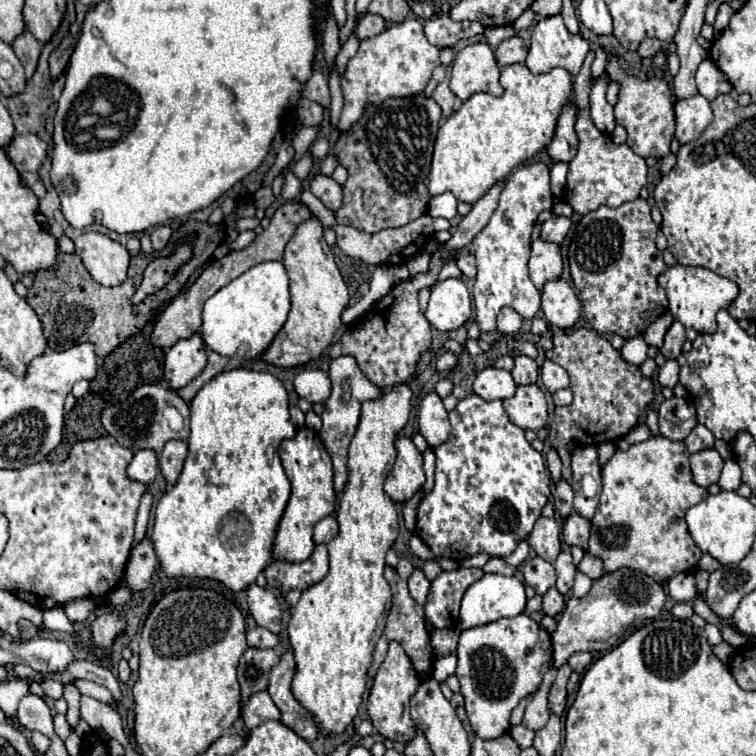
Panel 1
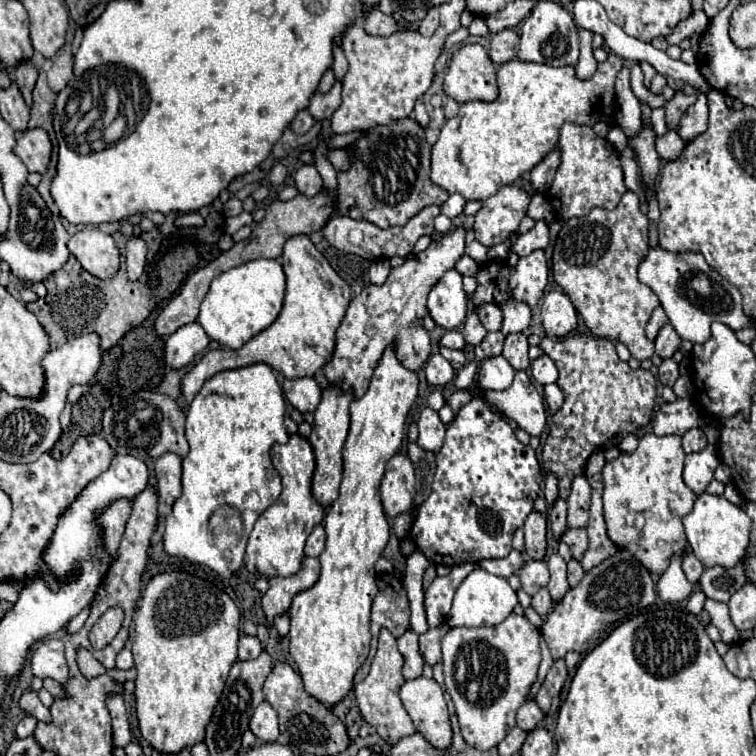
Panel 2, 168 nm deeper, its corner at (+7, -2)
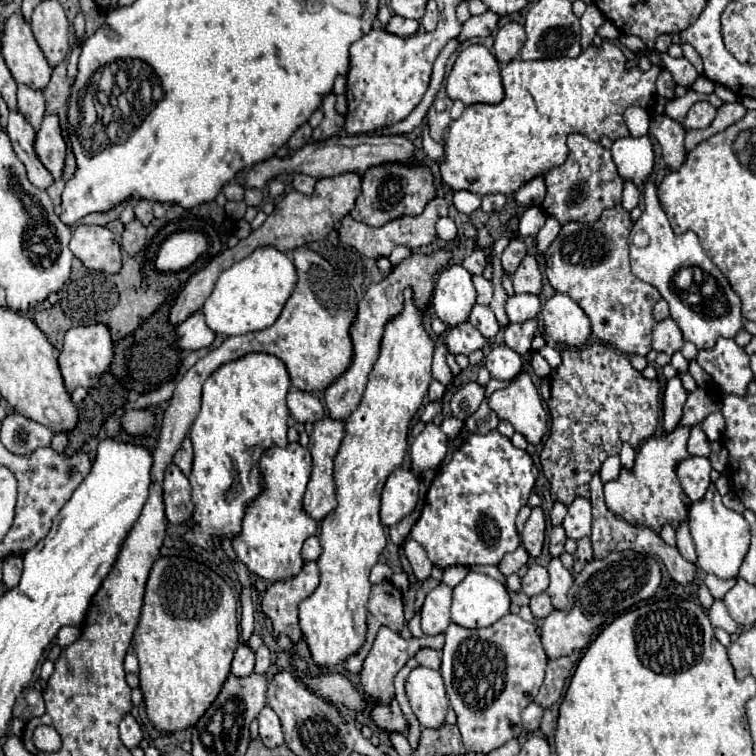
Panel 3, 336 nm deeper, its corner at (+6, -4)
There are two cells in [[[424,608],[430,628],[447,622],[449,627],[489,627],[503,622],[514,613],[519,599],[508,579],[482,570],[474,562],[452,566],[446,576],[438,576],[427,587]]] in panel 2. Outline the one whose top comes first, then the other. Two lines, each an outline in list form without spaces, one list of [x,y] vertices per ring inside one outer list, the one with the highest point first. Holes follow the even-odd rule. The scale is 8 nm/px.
[[[474,562],[452,566],[446,576],[437,575],[432,584],[424,590],[424,608],[430,628],[436,628],[446,622],[457,588],[476,567]]]
[[[477,566],[457,588],[446,622],[449,627],[495,626],[514,613],[518,602],[516,591],[509,585],[508,579],[494,576]]]

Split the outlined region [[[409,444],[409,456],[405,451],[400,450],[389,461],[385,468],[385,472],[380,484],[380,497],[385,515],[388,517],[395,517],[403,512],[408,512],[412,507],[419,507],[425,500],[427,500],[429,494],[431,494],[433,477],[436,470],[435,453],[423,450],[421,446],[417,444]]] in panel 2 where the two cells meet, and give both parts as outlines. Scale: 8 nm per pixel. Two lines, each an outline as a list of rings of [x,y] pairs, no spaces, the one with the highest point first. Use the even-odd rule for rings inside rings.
[[[409,444],[409,458],[413,464],[416,477],[416,494],[414,507],[419,507],[431,494],[433,477],[436,470],[435,453],[423,450],[417,444]]]
[[[400,450],[389,461],[380,484],[380,497],[385,515],[395,517],[414,507],[416,477],[413,464]]]

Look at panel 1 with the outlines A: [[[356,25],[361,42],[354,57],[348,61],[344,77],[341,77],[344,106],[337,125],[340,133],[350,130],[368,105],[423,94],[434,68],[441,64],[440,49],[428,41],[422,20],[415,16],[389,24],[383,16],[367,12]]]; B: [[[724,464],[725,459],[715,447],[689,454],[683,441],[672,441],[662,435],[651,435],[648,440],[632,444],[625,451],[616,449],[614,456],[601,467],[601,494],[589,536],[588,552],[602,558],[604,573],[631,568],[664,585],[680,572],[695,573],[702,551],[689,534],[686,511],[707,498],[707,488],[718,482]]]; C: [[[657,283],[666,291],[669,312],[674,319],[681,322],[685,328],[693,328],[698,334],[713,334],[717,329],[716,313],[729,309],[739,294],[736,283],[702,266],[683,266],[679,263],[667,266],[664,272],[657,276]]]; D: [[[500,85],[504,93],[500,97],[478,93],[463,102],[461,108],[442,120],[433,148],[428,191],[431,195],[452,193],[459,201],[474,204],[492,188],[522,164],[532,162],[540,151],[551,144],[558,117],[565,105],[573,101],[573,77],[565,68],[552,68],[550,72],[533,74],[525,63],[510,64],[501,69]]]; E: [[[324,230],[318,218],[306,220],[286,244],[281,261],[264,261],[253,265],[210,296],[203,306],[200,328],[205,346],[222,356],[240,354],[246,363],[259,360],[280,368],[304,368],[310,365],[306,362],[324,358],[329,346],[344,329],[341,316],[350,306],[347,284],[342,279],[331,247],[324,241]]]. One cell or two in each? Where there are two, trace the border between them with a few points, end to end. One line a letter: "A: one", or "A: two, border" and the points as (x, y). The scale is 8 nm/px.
A: two, border (390, 24), (378, 34), (361, 40)
B: two, border (690, 454), (688, 462), (691, 477), (706, 489)
C: one
D: one
E: two, border (281, 260), (288, 276), (290, 307), (285, 321), (269, 344), (259, 354), (258, 359)

